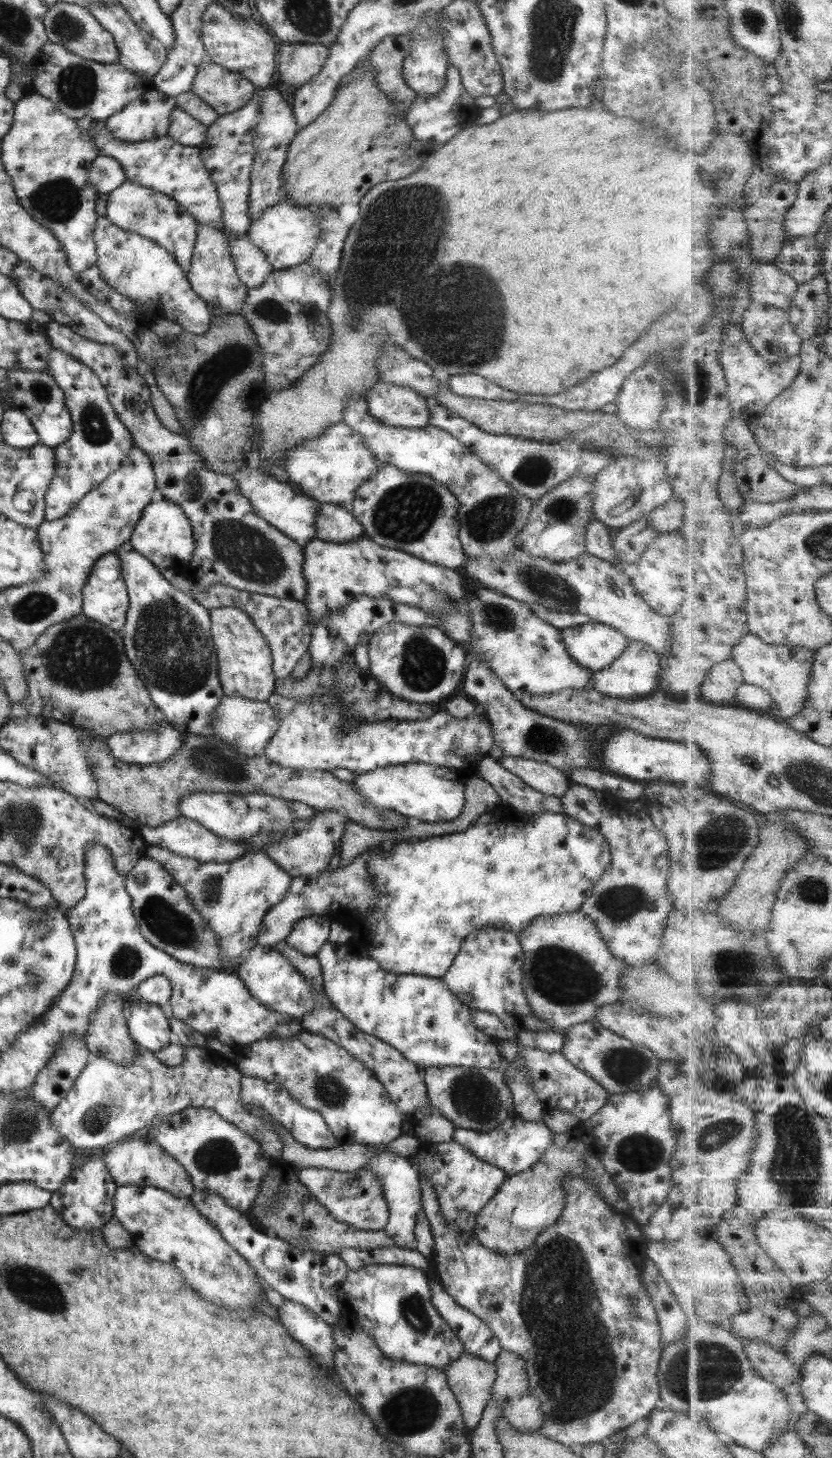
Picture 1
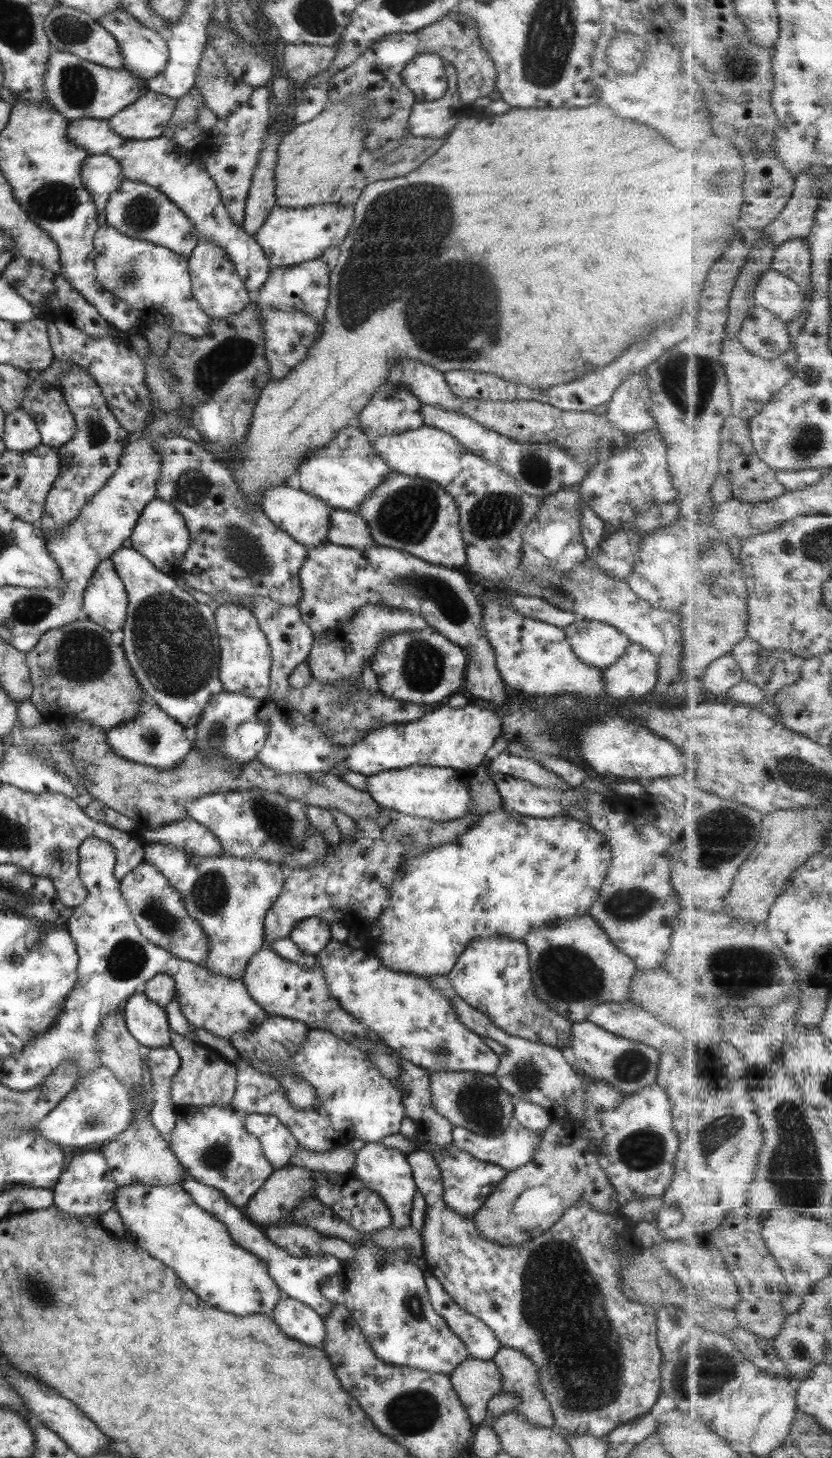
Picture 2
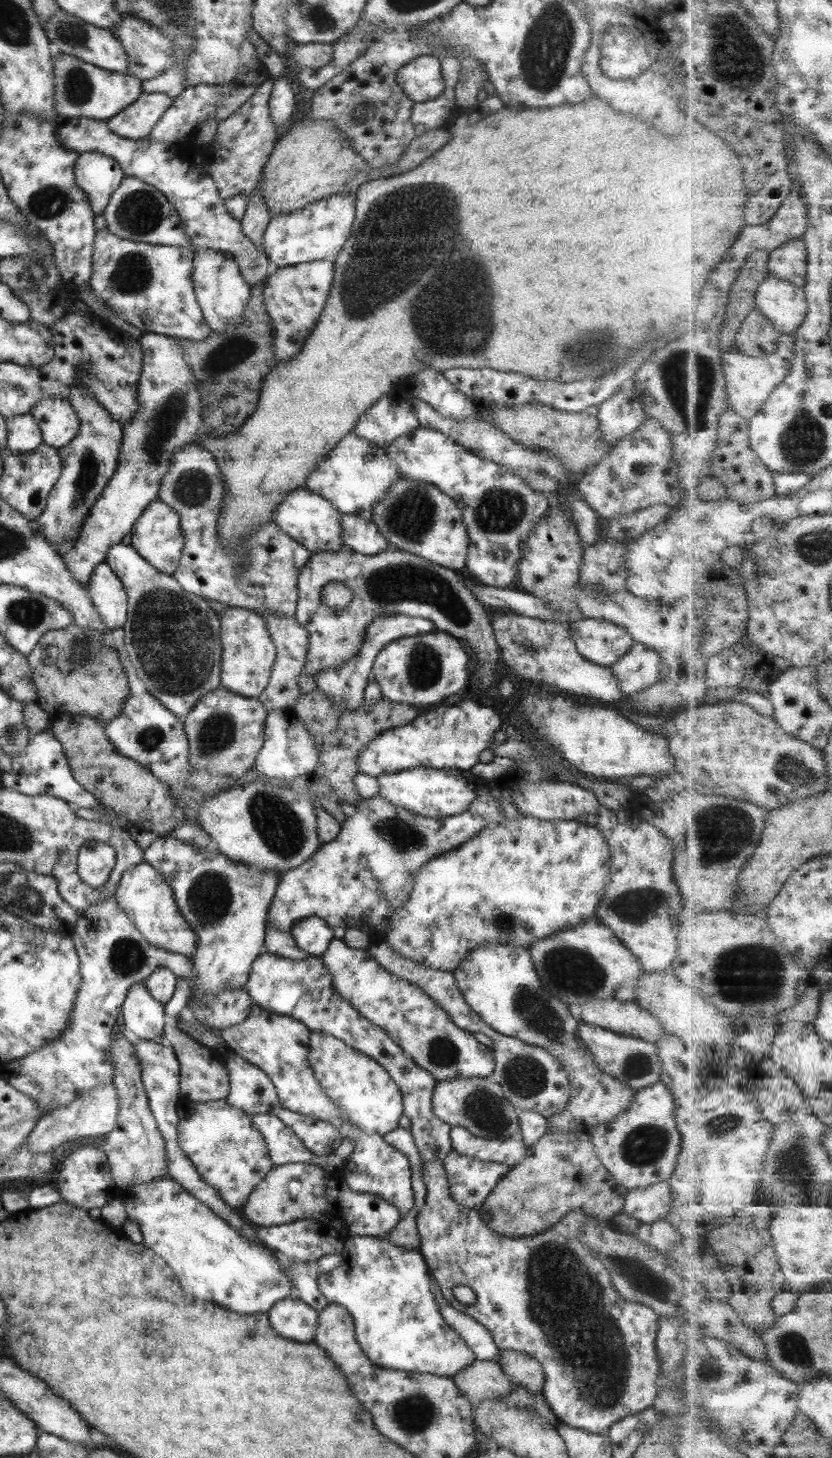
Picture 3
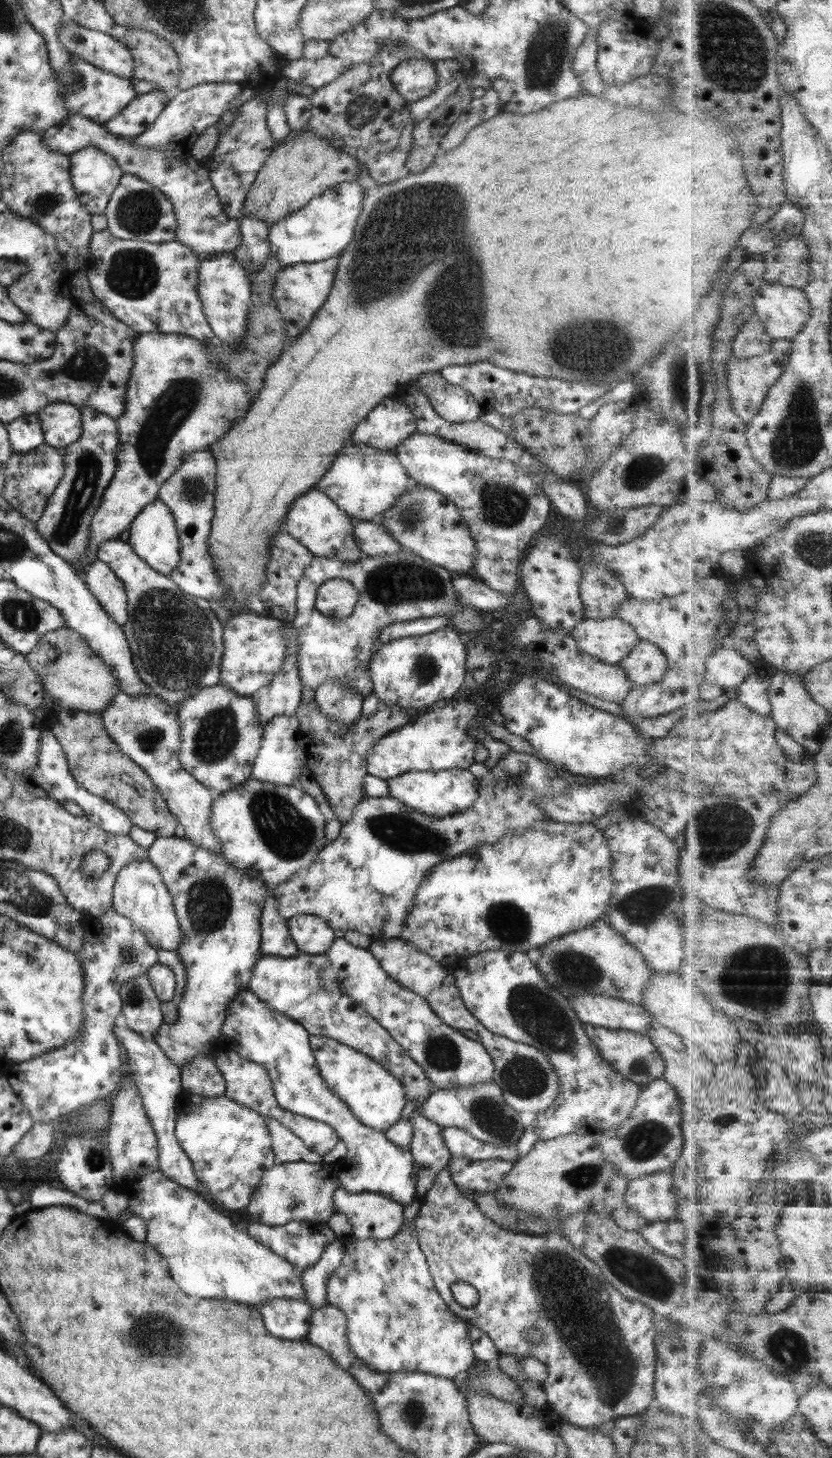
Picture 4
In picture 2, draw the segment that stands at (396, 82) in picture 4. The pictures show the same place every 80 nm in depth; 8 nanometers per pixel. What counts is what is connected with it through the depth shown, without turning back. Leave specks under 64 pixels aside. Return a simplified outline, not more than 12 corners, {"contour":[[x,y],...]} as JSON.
{"contour":[[424,52],[400,79],[415,102],[431,102],[448,88],[444,63]]}

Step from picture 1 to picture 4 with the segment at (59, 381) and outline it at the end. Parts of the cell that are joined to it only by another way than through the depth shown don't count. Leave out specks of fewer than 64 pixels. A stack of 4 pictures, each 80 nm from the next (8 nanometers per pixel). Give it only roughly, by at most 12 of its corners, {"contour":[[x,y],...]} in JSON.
{"contour":[[79,406],[80,437],[35,528],[72,567],[113,478],[116,422]]}

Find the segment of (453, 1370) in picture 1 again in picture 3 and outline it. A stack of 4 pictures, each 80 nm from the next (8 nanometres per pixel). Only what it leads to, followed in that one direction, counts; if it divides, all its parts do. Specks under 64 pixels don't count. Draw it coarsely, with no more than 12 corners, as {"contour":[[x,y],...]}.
{"contour":[[474,1360],[451,1380],[472,1408],[515,1386],[495,1361]]}

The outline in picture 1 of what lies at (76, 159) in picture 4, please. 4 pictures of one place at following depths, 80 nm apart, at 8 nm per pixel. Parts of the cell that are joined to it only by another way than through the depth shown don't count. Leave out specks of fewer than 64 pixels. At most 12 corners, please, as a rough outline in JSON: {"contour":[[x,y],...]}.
{"contour":[[97,155],[86,181],[109,194],[125,181],[117,160]]}

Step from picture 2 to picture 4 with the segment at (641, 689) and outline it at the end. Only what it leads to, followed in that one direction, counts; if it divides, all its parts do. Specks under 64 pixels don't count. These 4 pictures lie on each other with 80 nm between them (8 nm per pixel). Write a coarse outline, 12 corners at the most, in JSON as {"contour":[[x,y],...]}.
{"contour":[[639,641],[619,662],[633,686],[651,685],[668,662],[661,649]]}

